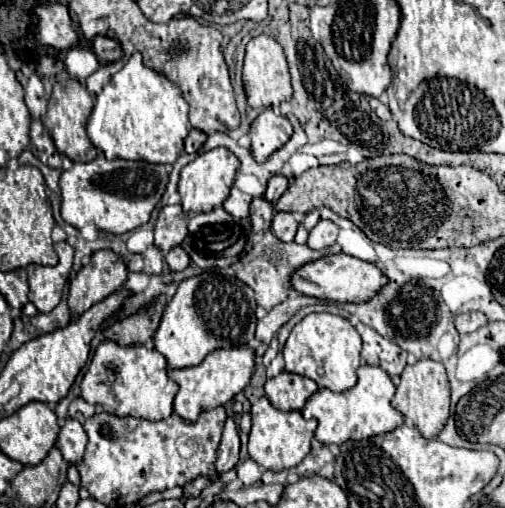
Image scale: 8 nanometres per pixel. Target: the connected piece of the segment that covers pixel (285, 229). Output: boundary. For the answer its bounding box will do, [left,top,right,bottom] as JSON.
[271,212,299,242]

